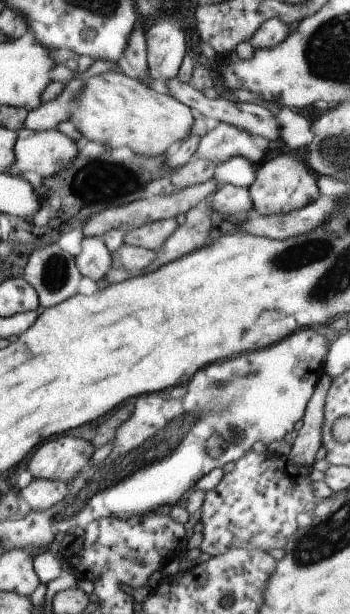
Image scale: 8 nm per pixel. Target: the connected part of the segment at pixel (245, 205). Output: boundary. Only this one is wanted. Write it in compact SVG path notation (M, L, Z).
M225 185L216 190L209 199L211 200L210 210L220 213L227 219L237 219L253 208L247 187Z

